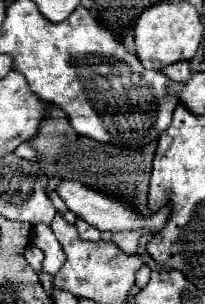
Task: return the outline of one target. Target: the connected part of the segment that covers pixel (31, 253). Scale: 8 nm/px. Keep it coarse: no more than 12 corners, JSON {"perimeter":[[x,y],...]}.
{"perimeter":[[37,245],[25,249],[25,259],[35,271],[41,271],[43,253]]}

